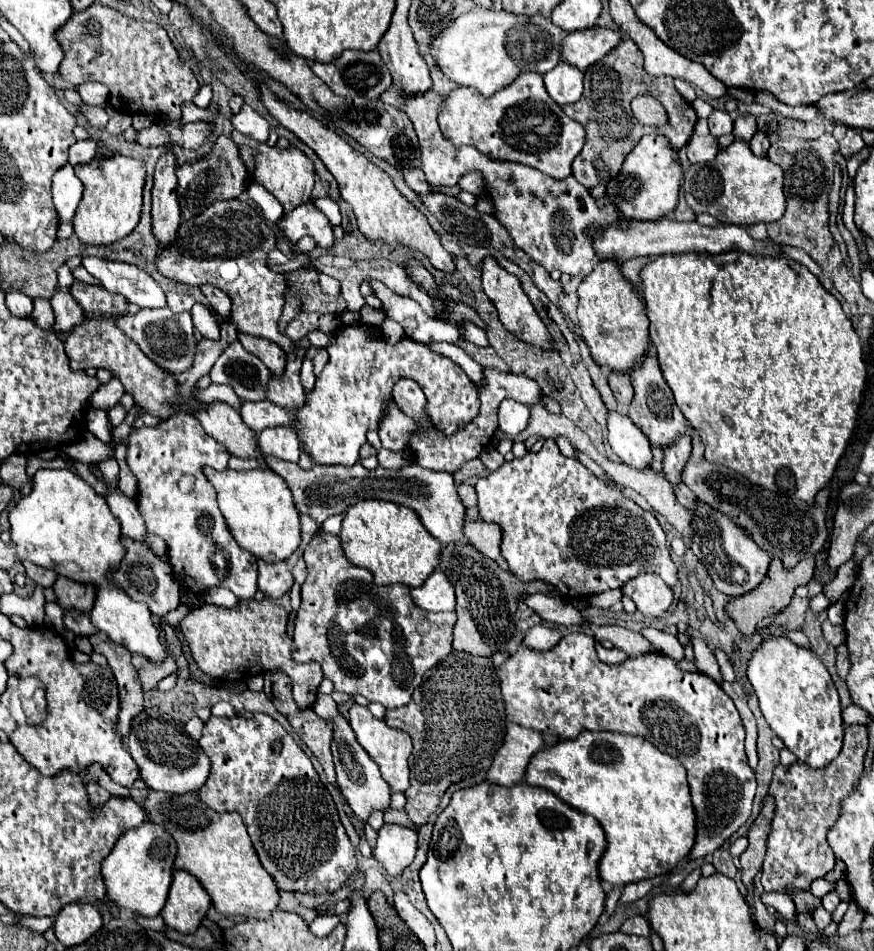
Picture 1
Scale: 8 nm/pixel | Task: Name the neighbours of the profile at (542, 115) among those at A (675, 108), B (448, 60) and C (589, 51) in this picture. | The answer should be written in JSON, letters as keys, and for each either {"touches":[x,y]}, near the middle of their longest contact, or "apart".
{"A":{"touches":[585,135]},"B":{"touches":[503,87]},"C":"apart"}

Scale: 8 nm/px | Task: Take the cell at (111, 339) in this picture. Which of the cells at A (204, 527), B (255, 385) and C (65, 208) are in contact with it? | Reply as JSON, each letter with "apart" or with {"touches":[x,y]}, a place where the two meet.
{"A":{"touches":[175,414]},"B":{"touches":[231,388]},"C":"apart"}

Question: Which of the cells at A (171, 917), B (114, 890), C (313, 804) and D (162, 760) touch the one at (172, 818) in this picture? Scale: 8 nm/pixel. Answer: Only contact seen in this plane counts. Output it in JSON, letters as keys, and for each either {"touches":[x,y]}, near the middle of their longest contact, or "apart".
{"A":{"touches":[199,881]},"B":{"touches":[170,835]},"C":{"touches":[248,835]},"D":{"touches":[172,793]}}

